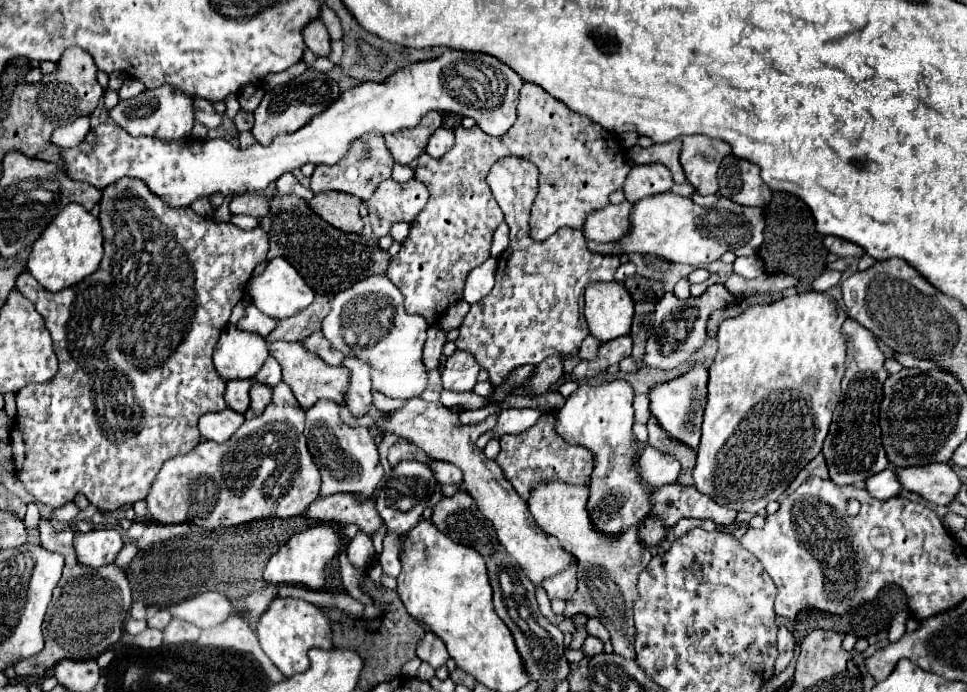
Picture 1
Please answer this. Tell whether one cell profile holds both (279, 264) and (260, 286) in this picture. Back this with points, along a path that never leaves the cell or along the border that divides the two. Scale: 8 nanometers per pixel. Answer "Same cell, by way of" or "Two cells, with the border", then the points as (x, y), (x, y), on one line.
Same cell, by way of (270, 289)

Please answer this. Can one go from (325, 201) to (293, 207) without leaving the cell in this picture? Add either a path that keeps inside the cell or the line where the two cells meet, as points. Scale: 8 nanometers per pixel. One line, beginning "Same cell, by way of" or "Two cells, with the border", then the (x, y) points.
Two cells, with the border (309, 201), (311, 210), (314, 210), (320, 218), (323, 218), (334, 228), (339, 228), (349, 233), (361, 234), (365, 232)

